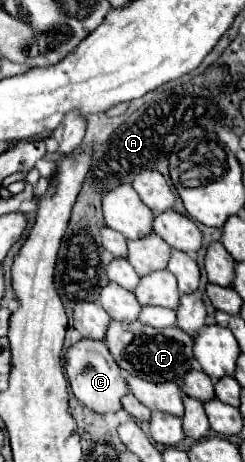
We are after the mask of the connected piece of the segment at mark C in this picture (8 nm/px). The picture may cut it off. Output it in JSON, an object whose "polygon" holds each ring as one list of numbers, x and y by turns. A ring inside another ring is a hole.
{"polygon":[[78,340,76,344,72,344,64,354,64,370,74,396,94,412,106,414,122,408,120,400,128,392,126,380,122,378,120,366,114,362,102,340]]}

